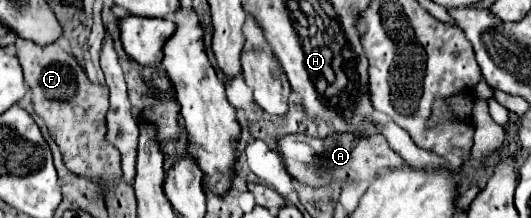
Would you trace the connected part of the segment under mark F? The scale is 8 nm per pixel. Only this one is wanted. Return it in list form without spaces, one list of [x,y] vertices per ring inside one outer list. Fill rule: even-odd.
[[[18,38],[16,52],[24,68],[24,78],[32,90],[34,112],[46,122],[52,140],[62,152],[62,160],[70,172],[96,182],[102,192],[110,192],[122,178],[120,152],[106,142],[106,112],[108,112],[108,88],[92,84],[78,60],[66,46],[54,42],[50,46],[38,46],[30,40]]]

